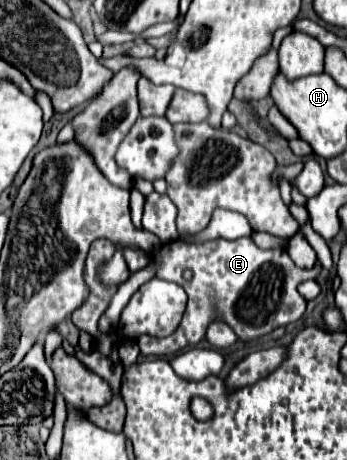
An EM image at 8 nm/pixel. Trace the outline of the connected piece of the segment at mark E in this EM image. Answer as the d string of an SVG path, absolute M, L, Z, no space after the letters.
M249 237L227 241L213 239L207 243L165 243L153 257L157 263L157 277L181 285L189 297L187 311L179 331L165 339L139 337L137 345L143 355L171 355L185 347L197 345L205 337L205 329L213 319L229 323L235 335L243 341L271 333L273 329L297 321L305 313L307 301L297 293L297 283L315 279L321 263L305 271L293 265L285 249L259 249Z

